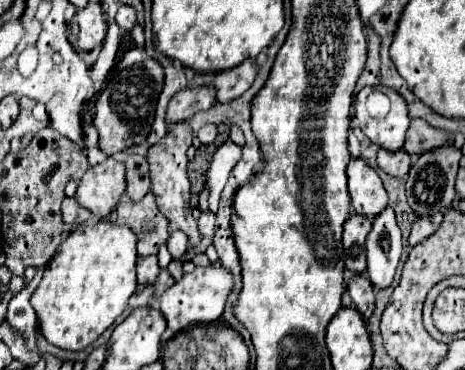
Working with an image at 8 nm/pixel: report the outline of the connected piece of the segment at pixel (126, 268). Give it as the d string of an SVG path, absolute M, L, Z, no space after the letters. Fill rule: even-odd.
M99 220L95 226L73 230L59 244L31 298L43 336L63 350L83 350L95 342L137 290L135 266L137 234L129 226Z

